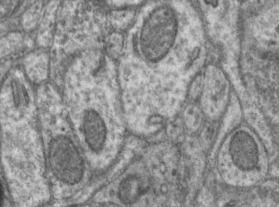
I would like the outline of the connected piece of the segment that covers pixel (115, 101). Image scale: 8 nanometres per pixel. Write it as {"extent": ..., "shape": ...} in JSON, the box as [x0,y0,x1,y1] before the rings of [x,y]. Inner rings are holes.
{"extent":[61,50,128,174],"shape":[[[103,50],[75,56],[64,73],[61,91],[68,119],[94,174],[105,172],[118,157],[128,134],[123,117],[117,61]]]}

